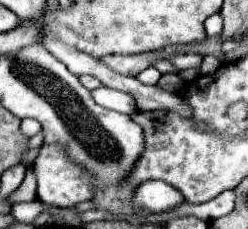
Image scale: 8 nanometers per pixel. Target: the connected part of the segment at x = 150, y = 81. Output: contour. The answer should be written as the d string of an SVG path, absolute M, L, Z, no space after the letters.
M148 67L148 69L144 69L142 73L138 73L136 77L138 77L138 81L142 81L142 83L146 83L146 85L156 85L158 79L160 79L160 71L158 71L156 67Z

